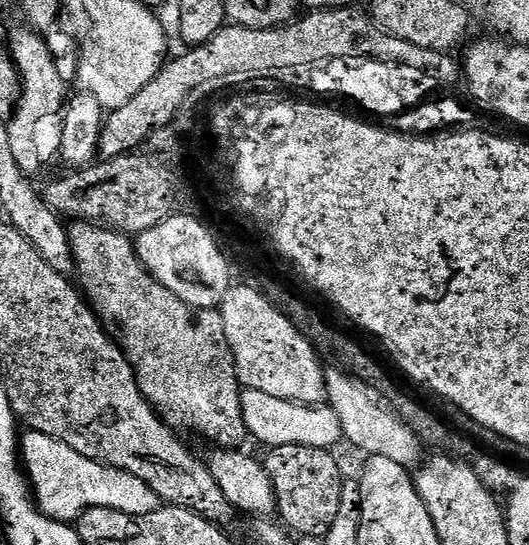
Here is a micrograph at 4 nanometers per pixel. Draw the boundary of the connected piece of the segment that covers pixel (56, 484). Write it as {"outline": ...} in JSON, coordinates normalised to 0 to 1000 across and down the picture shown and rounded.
{"outline":[[[53,789],[40,806],[40,855],[59,890],[66,928],[112,960],[140,961],[168,934],[221,934],[221,941],[272,945],[304,928],[304,917],[267,875],[236,868],[236,861],[208,857],[153,839],[146,824],[130,824],[123,809],[108,809],[85,794]]]}

